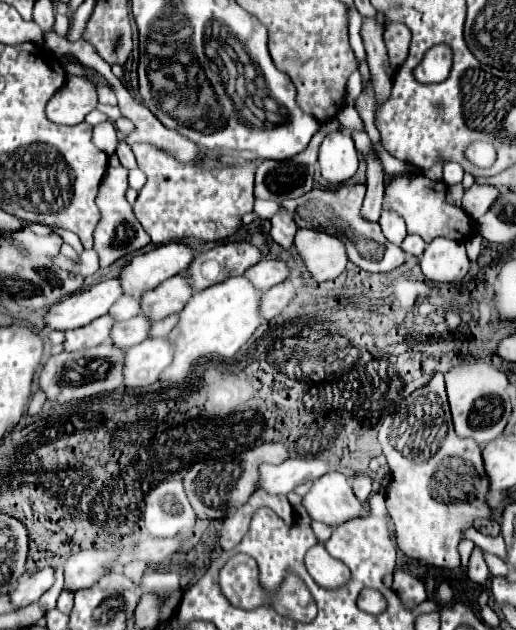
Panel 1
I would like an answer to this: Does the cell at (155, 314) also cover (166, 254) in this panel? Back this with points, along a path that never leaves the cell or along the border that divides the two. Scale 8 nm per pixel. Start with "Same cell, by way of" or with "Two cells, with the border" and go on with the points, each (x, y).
Two cells, with the border (141, 297), (143, 293), (146, 293), (148, 290), (154, 290), (154, 288), (157, 288), (167, 279), (185, 273)

